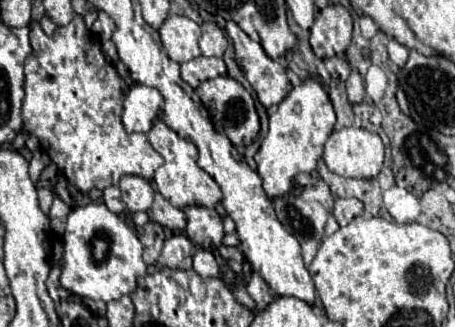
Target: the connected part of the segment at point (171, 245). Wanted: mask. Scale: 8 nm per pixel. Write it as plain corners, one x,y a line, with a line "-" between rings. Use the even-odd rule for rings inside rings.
177,234
177,236
165,240
165,246
161,250
161,258
157,262
159,262
159,266
189,270
193,254
195,254
193,242
189,242
189,238
185,238
183,234

